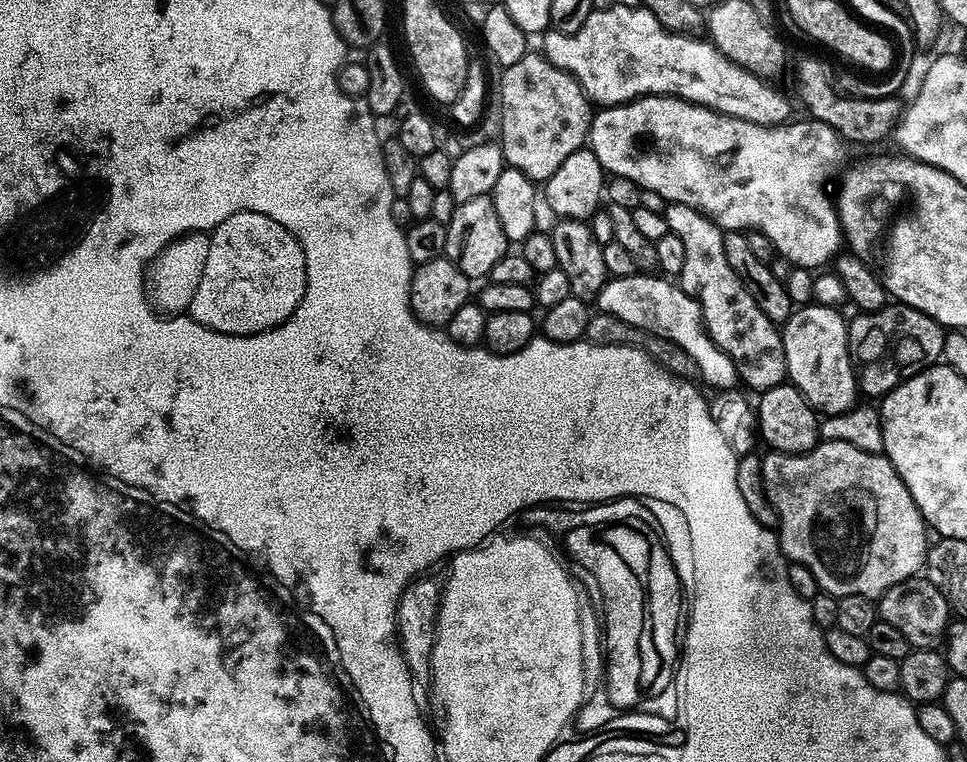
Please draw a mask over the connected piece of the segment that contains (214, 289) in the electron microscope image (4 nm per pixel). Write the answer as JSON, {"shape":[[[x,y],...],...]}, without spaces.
{"shape":[[[257,212],[230,214],[221,224],[216,225],[208,236],[210,254],[206,254],[206,270],[202,270],[202,282],[194,290],[188,312],[191,319],[197,320],[215,332],[227,336],[257,336],[271,328],[278,327],[288,320],[290,314],[302,302],[302,294],[308,285],[306,278],[306,258],[302,246],[274,218]]]}

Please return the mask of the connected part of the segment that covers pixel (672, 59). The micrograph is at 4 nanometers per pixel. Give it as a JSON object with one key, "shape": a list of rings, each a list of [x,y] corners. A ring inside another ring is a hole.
{"shape":[[[618,2],[613,8],[595,9],[582,22],[582,30],[574,30],[574,34],[548,30],[542,39],[542,55],[555,68],[569,72],[596,106],[627,104],[641,96],[677,96],[758,126],[775,128],[794,116],[791,102],[771,88],[771,83],[732,64],[707,39],[666,31],[650,10],[639,6],[628,8]]]}

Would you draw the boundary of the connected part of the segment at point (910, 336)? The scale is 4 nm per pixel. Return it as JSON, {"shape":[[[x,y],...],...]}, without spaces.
{"shape":[[[889,302],[876,312],[860,312],[853,320],[847,321],[848,325],[848,352],[852,356],[852,366],[856,370],[856,382],[861,393],[868,396],[882,398],[896,388],[903,380],[909,380],[923,368],[930,368],[934,363],[932,357],[932,328],[934,321],[922,310],[914,310],[910,306],[899,302]]]}

